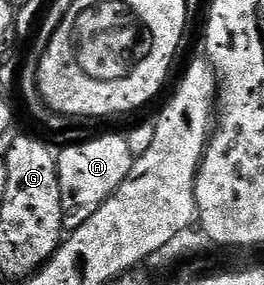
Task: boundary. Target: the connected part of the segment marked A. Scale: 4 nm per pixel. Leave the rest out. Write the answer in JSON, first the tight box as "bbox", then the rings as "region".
{"bbox":[57,134,136,232],"region":[[[99,134],[87,143],[71,143],[57,152],[60,201],[62,202],[62,225],[67,232],[75,231],[108,196],[130,176],[136,158],[128,149],[128,141],[122,135]]]}

